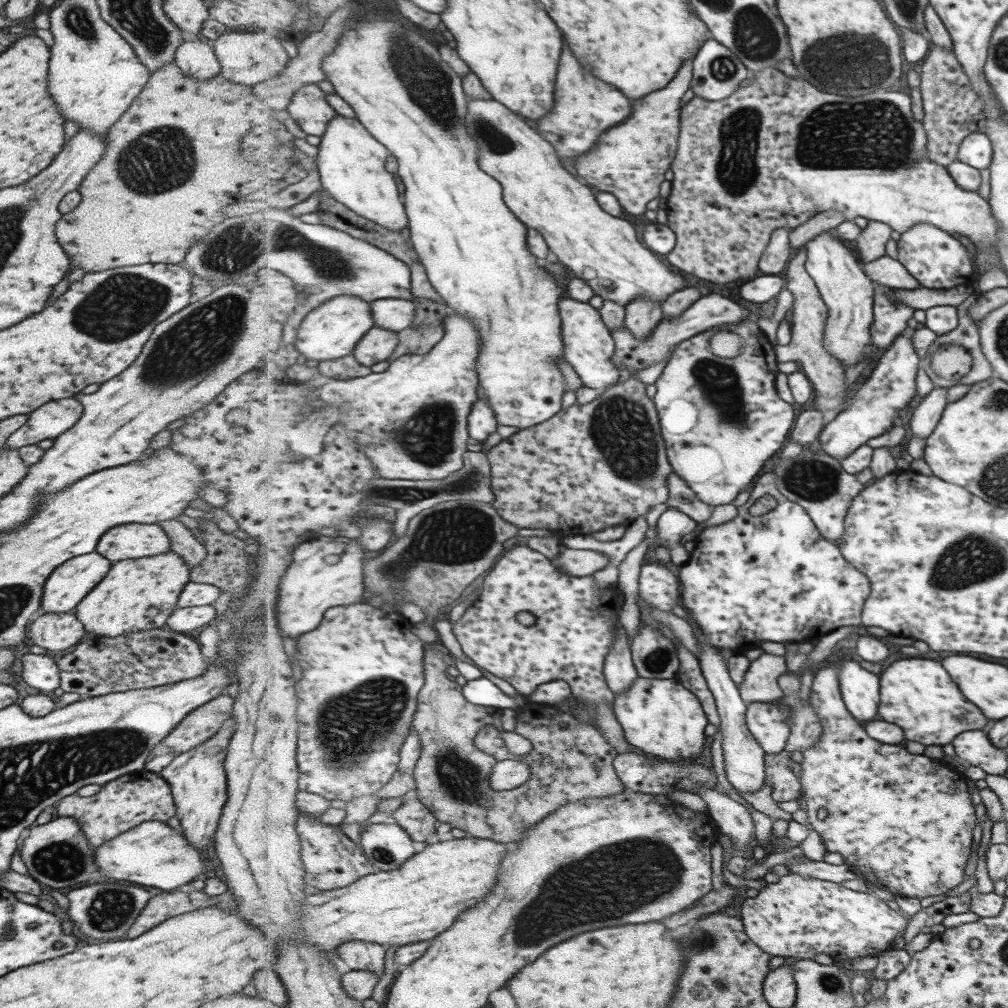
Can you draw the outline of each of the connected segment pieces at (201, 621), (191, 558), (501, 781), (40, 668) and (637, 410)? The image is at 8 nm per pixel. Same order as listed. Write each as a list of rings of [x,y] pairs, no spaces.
[[[213,604],[198,607],[176,608],[167,618],[165,628],[189,634],[217,618]]]
[[[177,518],[158,522],[169,539],[170,549],[191,568],[205,558],[205,549]]]
[[[501,760],[494,766],[490,789],[513,790],[523,787],[531,779],[532,768],[525,760]]]
[[[23,653],[20,658],[21,673],[20,676],[25,684],[36,688],[39,693],[51,692],[59,686],[58,663],[51,656],[44,654]]]
[[[630,372],[629,380],[624,383],[615,384],[615,386],[600,391],[597,398],[585,405],[579,405],[576,402],[561,412],[558,412],[553,418],[542,422],[541,424],[520,429],[510,437],[494,447],[488,453],[488,459],[492,464],[492,489],[496,499],[492,502],[498,509],[499,515],[507,522],[516,524],[520,528],[545,528],[551,533],[559,536],[571,536],[571,534],[591,534],[591,532],[601,532],[602,528],[607,526],[617,526],[619,524],[628,524],[645,516],[651,506],[667,503],[670,499],[669,478],[674,472],[667,452],[666,440],[662,435],[662,424],[658,415],[658,408],[647,396],[647,385],[639,380],[639,372]]]

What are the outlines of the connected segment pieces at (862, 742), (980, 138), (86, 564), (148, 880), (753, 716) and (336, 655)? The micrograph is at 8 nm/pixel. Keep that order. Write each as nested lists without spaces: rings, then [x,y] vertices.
[[[837,662],[827,667],[819,668],[818,672],[814,675],[809,695],[810,703],[819,713],[819,721],[823,724],[822,739],[819,740],[818,744],[813,745],[811,749],[803,751],[802,774],[799,775],[799,780],[802,782],[802,796],[807,803],[809,824],[823,838],[827,852],[841,855],[847,865],[863,873],[865,880],[878,888],[886,889],[894,896],[903,895],[904,897],[925,898],[925,896],[945,895],[947,890],[951,890],[953,886],[961,884],[961,880],[963,880],[963,868],[965,868],[965,862],[967,862],[967,856],[969,856],[969,848],[971,848],[971,830],[975,826],[973,804],[971,804],[967,788],[965,788],[965,778],[961,774],[949,772],[947,768],[943,768],[935,760],[929,760],[923,754],[911,754],[911,752],[907,752],[901,746],[883,744],[883,742],[868,736],[864,723],[851,715],[851,711],[848,709],[846,701],[843,698],[840,685],[840,665],[841,662]]]
[[[980,130],[964,136],[958,146],[956,159],[976,169],[988,168],[992,159],[991,141]]]
[[[95,551],[66,560],[45,579],[38,613],[73,612],[75,605],[106,575],[110,566],[111,562]]]
[[[145,821],[128,828],[115,838],[93,847],[93,855],[98,871],[105,878],[129,880],[138,886],[152,886],[162,891],[171,891],[187,884],[205,870],[205,855],[199,854],[181,834],[164,822]]]
[[[752,702],[748,705],[746,712],[746,722],[749,731],[759,742],[759,745],[765,750],[766,754],[781,754],[787,748],[789,736],[791,736],[791,727],[789,720],[793,716],[794,708],[788,704],[774,704],[772,702]]]
[[[365,602],[330,608],[315,632],[298,638],[299,654],[297,658],[293,656],[293,660],[301,660],[296,666],[303,668],[303,680],[298,686],[301,690],[298,763],[302,771],[299,789],[346,803],[368,794],[378,794],[394,779],[401,746],[413,728],[419,693],[426,683],[426,644],[396,615]]]

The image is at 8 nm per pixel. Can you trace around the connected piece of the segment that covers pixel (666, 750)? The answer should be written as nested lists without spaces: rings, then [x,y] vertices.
[[[640,676],[627,692],[616,695],[613,707],[623,726],[624,736],[633,746],[669,762],[691,762],[701,758],[701,752],[705,750],[705,728],[710,724],[709,718],[699,697],[683,686],[677,678],[661,680]]]

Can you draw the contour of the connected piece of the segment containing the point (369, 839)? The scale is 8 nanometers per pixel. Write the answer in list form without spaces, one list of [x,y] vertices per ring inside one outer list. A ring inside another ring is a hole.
[[[373,823],[362,828],[363,852],[378,870],[397,870],[415,857],[421,846],[399,824]]]

